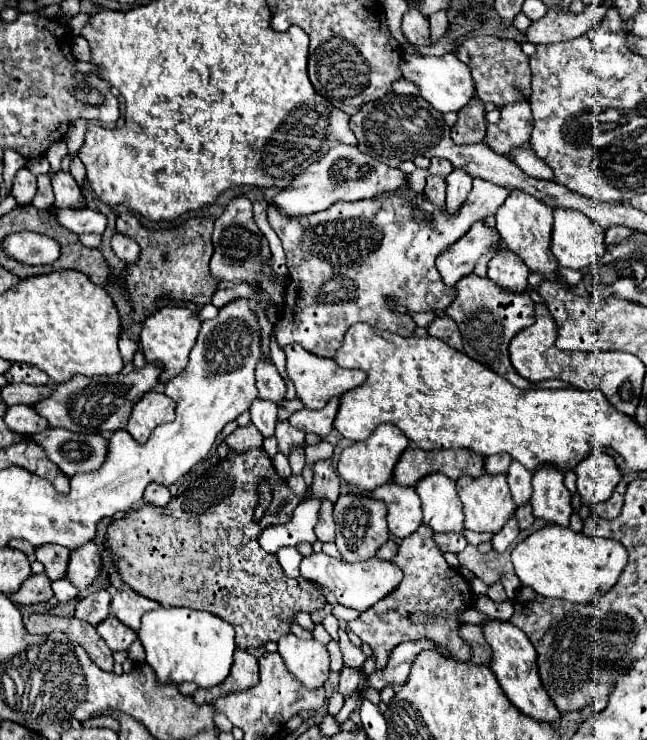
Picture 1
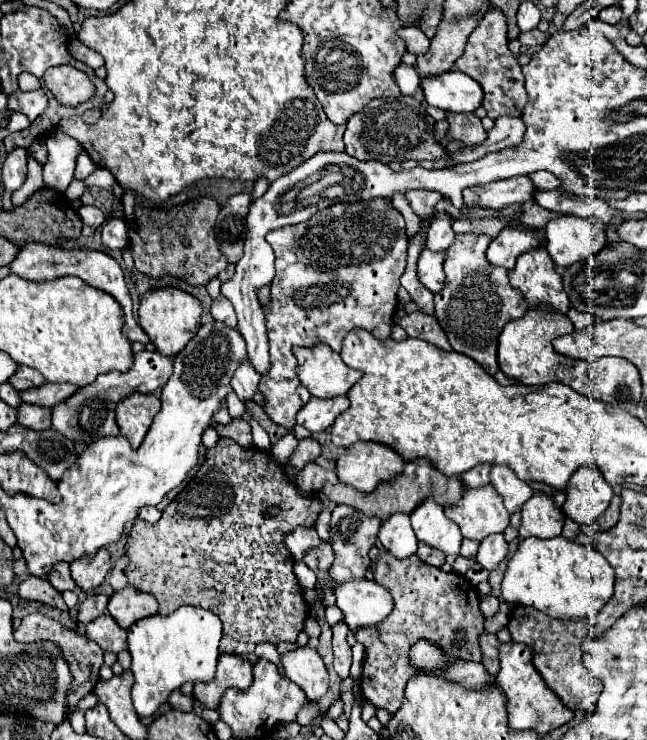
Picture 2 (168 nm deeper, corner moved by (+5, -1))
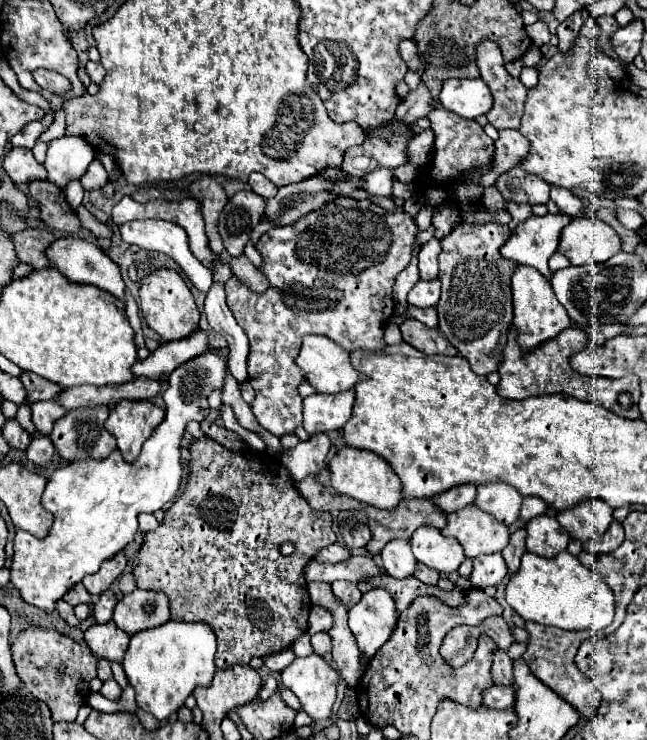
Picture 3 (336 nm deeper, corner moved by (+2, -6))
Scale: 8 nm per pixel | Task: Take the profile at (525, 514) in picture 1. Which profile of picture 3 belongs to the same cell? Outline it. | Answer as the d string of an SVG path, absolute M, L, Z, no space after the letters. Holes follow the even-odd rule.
M518 529L510 535L510 543L504 547L502 551L502 557L508 565L508 571L510 575L514 575L518 569L520 569L520 557L524 555L526 547L524 547L524 537L526 537L526 531L524 529Z

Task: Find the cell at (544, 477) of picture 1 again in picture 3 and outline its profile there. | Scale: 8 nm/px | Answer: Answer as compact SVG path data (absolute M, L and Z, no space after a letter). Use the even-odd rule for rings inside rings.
M538 515L526 525L526 551L536 553L540 557L552 559L560 551L564 551L570 543L566 531L562 531L560 523L554 517Z

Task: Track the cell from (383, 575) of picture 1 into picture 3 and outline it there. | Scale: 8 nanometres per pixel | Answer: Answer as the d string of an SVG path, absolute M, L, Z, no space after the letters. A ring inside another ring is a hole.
M374 587L348 611L348 625L364 659L372 659L376 651L394 633L398 621L396 605L386 589Z

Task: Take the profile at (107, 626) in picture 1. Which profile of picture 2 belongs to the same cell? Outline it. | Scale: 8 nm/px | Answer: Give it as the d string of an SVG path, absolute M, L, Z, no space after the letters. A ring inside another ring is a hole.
M103 614L87 624L87 638L95 640L107 652L119 654L127 650L127 632L119 628L109 614Z

